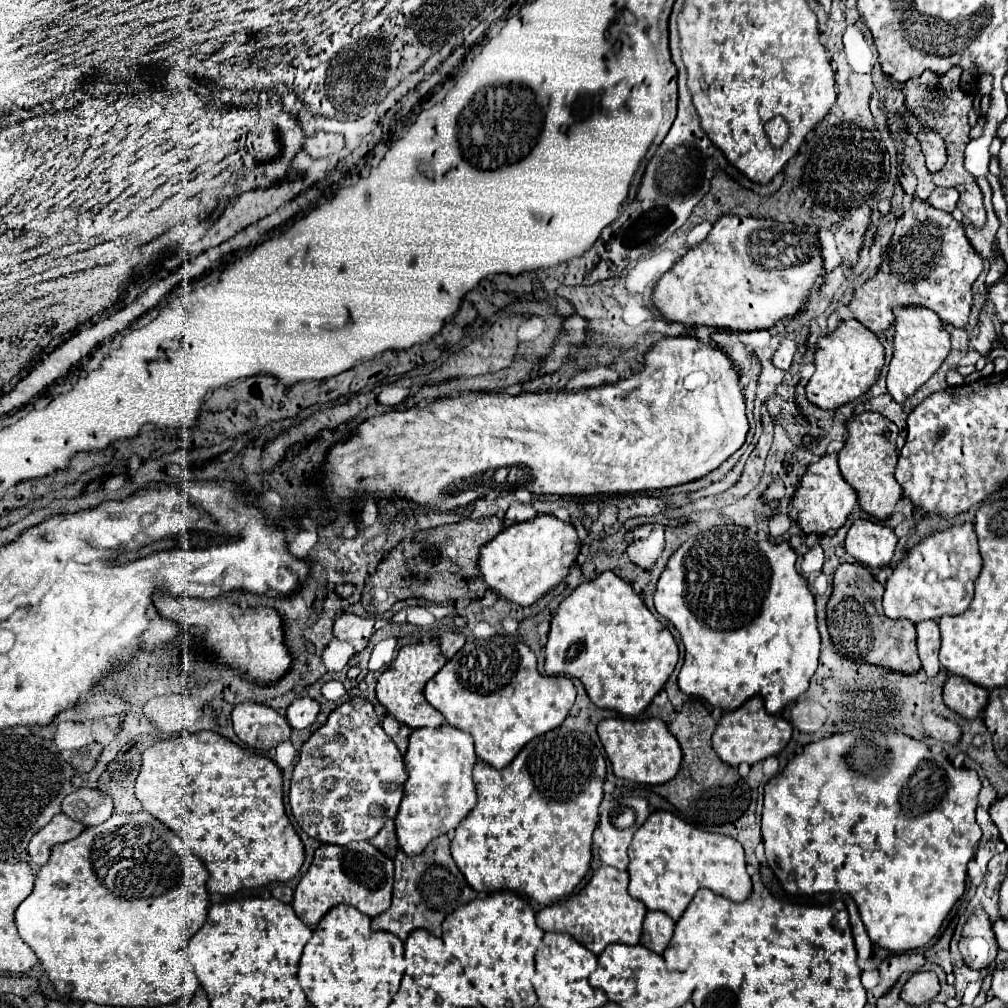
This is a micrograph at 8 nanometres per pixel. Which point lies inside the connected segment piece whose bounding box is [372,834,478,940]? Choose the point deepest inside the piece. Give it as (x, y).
(427, 887)

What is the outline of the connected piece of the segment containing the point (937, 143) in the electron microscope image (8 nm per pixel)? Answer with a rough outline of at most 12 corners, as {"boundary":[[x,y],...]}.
{"boundary":[[914,116],[910,132],[922,144],[928,170],[938,172],[946,164],[942,138],[924,130]]}

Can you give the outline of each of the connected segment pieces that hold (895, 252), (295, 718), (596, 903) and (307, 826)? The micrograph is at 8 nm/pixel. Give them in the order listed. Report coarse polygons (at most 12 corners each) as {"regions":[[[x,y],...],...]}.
{"regions":[[[914,200],[882,270],[848,308],[874,334],[890,310],[964,328],[982,256],[948,212]],[[298,698],[286,712],[292,728],[310,728],[320,712],[312,698]],[[602,866],[578,894],[542,908],[564,932],[598,956],[638,944],[646,906],[628,872]],[[352,698],[304,742],[292,814],[320,842],[396,816],[402,754]]]}

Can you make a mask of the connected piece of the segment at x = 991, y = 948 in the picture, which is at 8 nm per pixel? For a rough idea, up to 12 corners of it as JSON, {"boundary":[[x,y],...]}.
{"boundary":[[982,908],[962,930],[960,952],[970,968],[996,960],[998,944]]}

